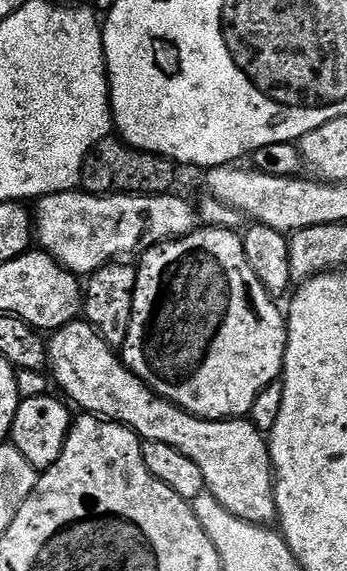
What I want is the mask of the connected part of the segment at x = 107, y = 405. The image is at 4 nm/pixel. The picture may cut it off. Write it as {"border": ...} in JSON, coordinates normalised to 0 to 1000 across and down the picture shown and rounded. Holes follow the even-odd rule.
{"border":[[[225,560],[202,564],[184,578],[167,578],[147,592],[147,662],[156,671],[176,674],[190,699],[213,713],[236,711],[236,720],[268,729],[288,729],[317,739],[346,739],[395,758],[398,767],[418,774],[493,778],[527,799],[562,806],[573,823],[591,832],[591,849],[599,863],[611,865],[654,897],[689,904],[715,914],[775,918],[801,905],[798,869],[793,863],[793,825],[787,806],[775,800],[775,778],[767,762],[706,732],[651,734],[646,739],[614,741],[605,732],[568,732],[559,725],[516,716],[501,704],[458,695],[427,673],[395,655],[386,655],[343,625],[340,615],[317,606],[254,564]],[[637,821],[637,830],[611,830],[611,823]]]}

